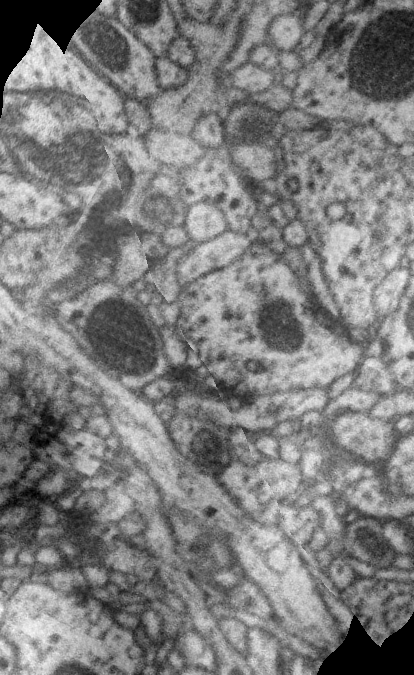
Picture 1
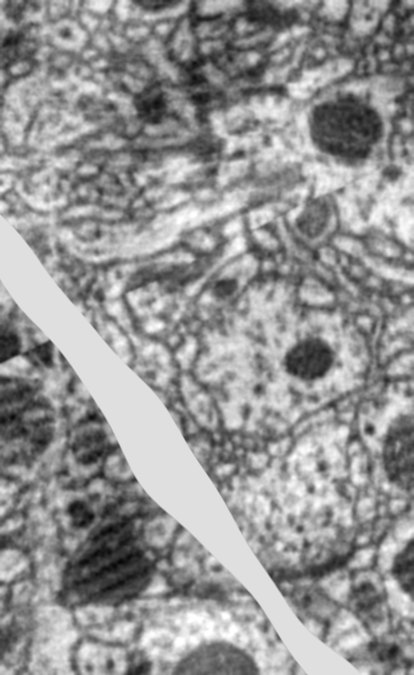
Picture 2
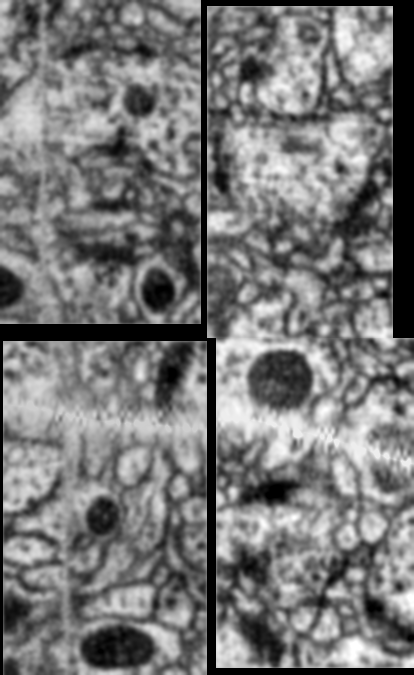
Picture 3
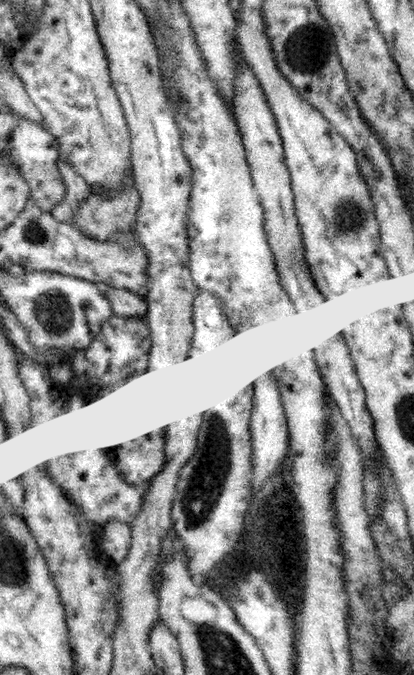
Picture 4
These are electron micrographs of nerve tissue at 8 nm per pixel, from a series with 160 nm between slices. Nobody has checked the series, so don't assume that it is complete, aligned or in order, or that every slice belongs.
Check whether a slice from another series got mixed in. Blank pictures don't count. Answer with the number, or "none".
4

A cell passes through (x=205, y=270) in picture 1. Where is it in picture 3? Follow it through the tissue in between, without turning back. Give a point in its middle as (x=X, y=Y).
(x=187, y=457)

